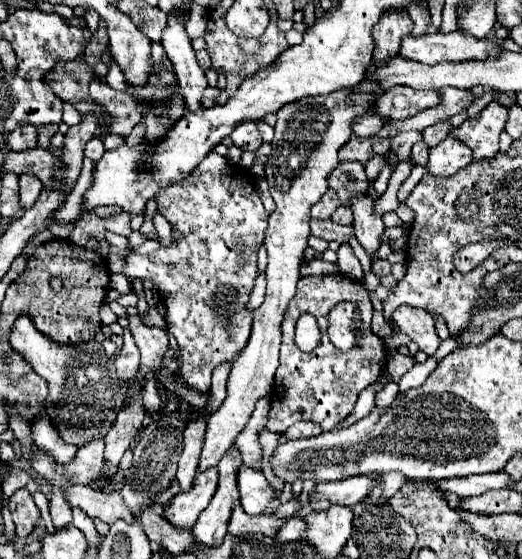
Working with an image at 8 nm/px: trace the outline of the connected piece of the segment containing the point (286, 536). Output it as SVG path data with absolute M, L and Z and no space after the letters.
M292 516L284 522L284 526L280 528L280 534L276 536L278 542L290 542L290 540L300 540L306 534L306 520Z

